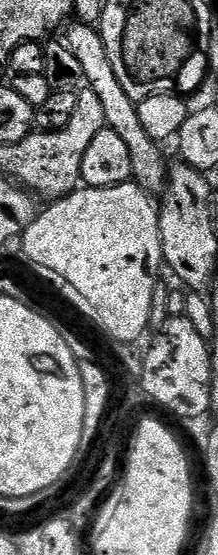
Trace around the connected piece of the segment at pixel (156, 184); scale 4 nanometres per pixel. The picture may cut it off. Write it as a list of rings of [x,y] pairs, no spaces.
[[[92,25],[79,26],[67,28],[69,31],[66,42],[70,53],[74,53],[75,59],[82,65],[87,90],[94,92],[98,101],[102,101],[102,113],[106,113],[105,128],[118,133],[118,137],[122,137],[122,142],[126,144],[126,150],[130,152],[130,169],[135,183],[143,191],[156,193],[158,190],[157,192],[159,192],[166,179],[164,155],[160,152],[163,151],[161,144],[155,143],[143,128],[142,120],[138,118],[137,100],[131,99],[126,93],[126,89],[122,89],[122,84],[119,83],[118,76],[114,73],[114,65],[110,65],[108,60],[106,45],[102,41],[99,30]]]

